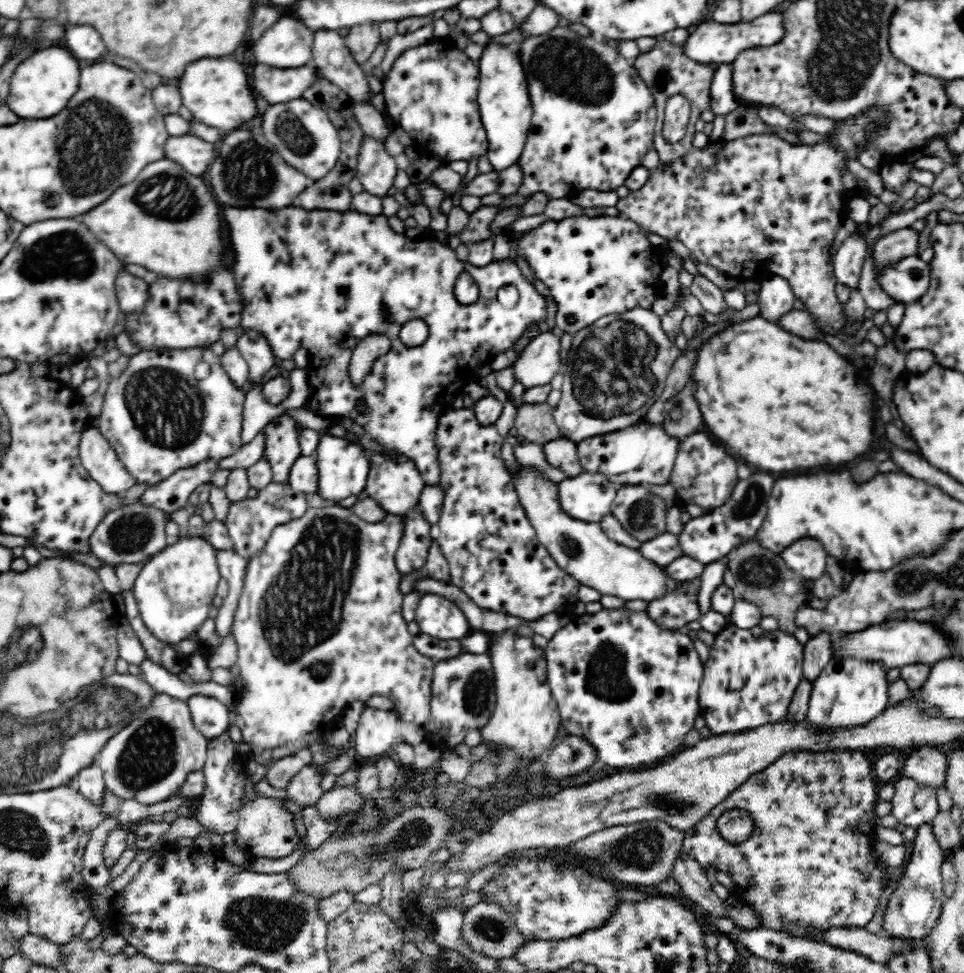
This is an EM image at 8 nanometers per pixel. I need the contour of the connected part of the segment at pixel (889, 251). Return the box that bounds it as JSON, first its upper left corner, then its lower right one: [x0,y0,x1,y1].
[874,225,922,266]

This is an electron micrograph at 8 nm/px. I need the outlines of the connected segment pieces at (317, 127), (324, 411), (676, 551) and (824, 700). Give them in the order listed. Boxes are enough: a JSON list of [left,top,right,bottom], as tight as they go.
[[262,98,340,182],[224,204,549,485],[639,531,685,567],[808,656,890,729]]

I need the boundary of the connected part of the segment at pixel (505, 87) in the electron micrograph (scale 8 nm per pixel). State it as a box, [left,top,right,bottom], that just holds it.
[477,37,533,172]

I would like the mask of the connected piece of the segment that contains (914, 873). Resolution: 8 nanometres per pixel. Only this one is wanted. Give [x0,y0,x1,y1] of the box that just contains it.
[881,824,947,939]

